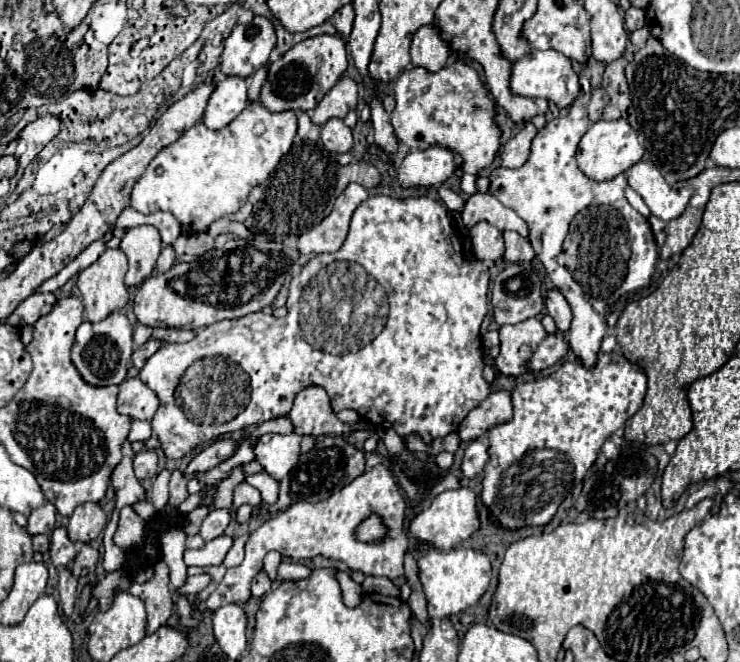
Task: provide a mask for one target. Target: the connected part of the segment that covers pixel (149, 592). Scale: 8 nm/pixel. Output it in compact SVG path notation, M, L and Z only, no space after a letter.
M163 560L155 564L155 574L145 584L133 584L129 588L133 596L139 596L147 608L147 634L159 630L173 612L173 596L169 594L169 568Z

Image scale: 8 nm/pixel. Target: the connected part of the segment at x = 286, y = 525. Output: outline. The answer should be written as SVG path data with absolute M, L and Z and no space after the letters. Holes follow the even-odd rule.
M383 464L373 466L373 470L367 470L365 474L355 478L349 486L331 494L327 500L315 504L305 500L295 502L287 510L269 518L265 524L261 524L255 532L249 534L245 544L245 560L237 568L229 568L225 572L217 590L205 602L207 612L213 612L229 602L245 604L251 598L249 584L261 572L263 558L271 550L277 550L281 556L293 560L311 560L315 556L341 560L351 570L363 572L367 576L385 576L389 580L403 576L403 554L409 546L407 534L403 530L403 520L405 520L403 496L399 494L391 472ZM371 514L377 514L381 518L381 522L387 526L387 534L377 542L359 542L355 538L355 530Z

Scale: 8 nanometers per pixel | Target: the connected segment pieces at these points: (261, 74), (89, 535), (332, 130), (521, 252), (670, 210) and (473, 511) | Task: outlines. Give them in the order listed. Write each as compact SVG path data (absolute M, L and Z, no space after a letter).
M269 64L261 66L251 78L247 78L247 82L249 82L249 102L259 100L259 92L257 90L261 90L263 82L267 80L267 70L269 70Z
M87 502L75 508L75 512L69 518L67 532L73 542L91 542L103 532L105 526L107 526L105 510L95 502Z
M331 118L321 126L321 140L329 152L349 152L353 146L351 130L343 124L341 118Z
M505 230L503 238L505 238L505 260L509 262L531 262L533 260L535 252L527 238L511 230Z
M637 162L627 170L629 186L645 200L651 214L661 220L673 220L683 214L691 198L689 188L671 188L651 162Z
M471 488L445 490L431 502L427 510L423 510L411 520L411 534L441 550L451 550L459 546L479 528L481 528L481 520L479 520L479 508L477 508L477 494Z

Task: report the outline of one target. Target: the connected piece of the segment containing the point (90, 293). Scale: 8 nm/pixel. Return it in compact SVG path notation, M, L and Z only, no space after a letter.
M109 248L99 256L99 260L95 260L89 268L79 272L77 288L83 298L87 322L101 322L111 312L121 310L129 302L129 294L123 284L125 272L127 272L127 256L121 250L109 250Z

